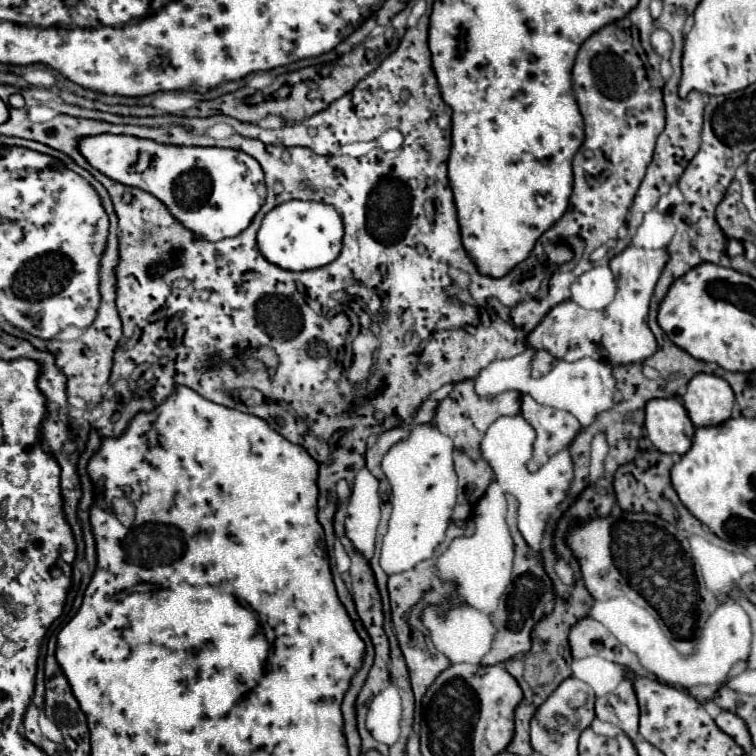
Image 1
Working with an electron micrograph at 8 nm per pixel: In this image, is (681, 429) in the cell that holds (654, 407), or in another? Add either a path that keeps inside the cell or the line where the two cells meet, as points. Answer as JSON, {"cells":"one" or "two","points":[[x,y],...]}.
{"cells":"one","points":[[667,418]]}

